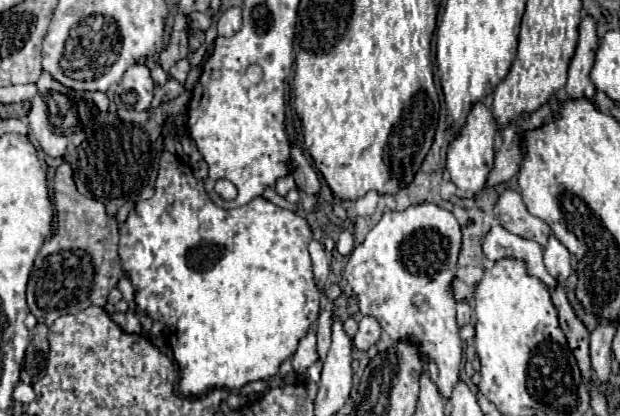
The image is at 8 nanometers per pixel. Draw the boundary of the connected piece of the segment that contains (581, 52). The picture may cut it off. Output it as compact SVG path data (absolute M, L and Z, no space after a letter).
M584 16L578 26L580 38L576 44L576 52L570 60L568 68L568 82L566 82L566 94L568 98L582 98L582 96L594 96L596 88L590 80L592 62L596 56L598 36L596 36L596 20L592 16Z

